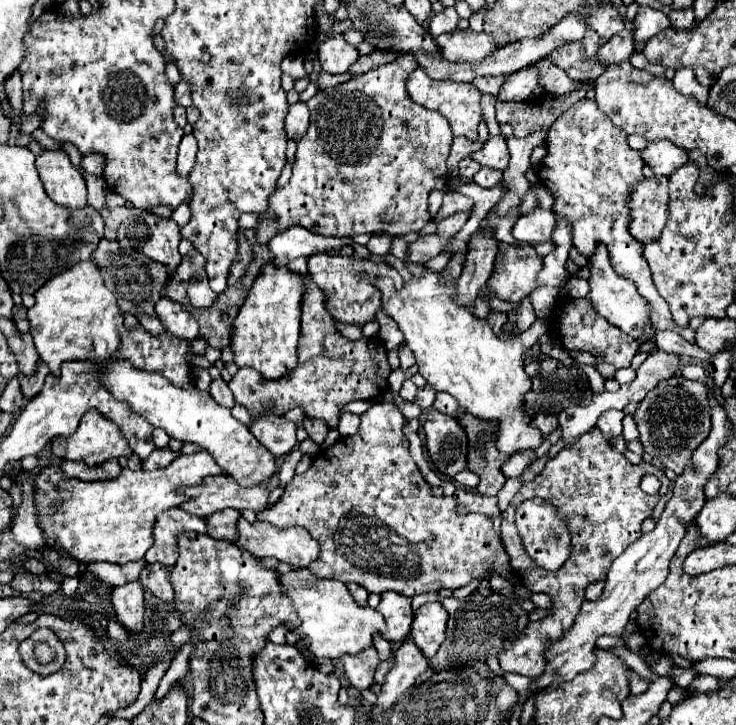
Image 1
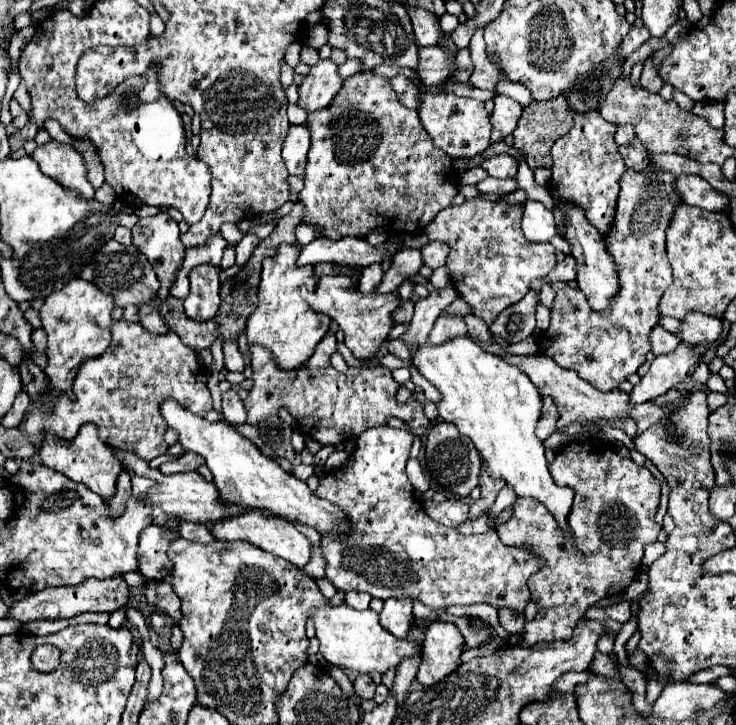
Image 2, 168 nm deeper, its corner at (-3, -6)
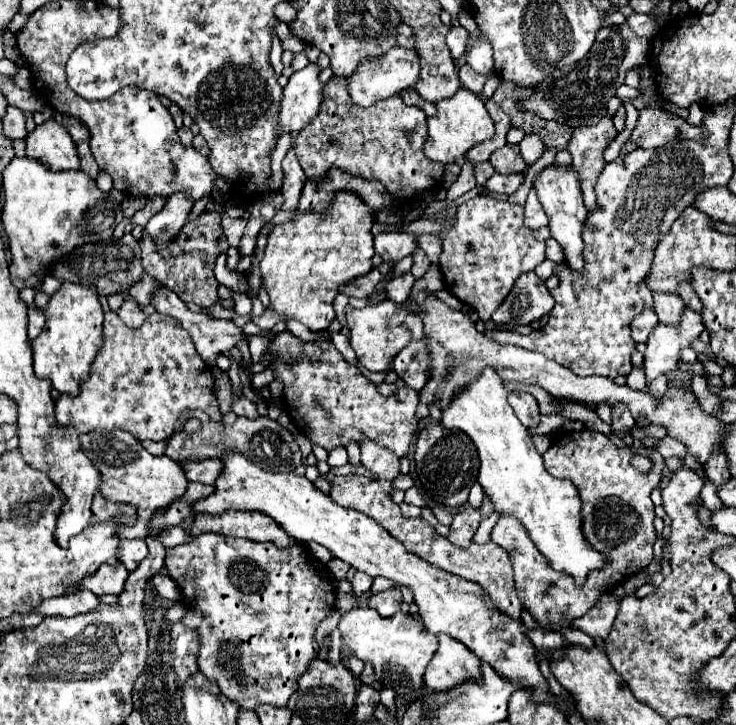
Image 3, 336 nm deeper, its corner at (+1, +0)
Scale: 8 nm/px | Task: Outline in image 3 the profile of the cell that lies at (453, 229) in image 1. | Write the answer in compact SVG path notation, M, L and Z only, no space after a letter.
M417 249L417 251L413 253L413 267L411 267L411 273L413 273L413 277L421 279L421 277L427 273L429 265L431 265L431 261L427 259L425 251L423 251L423 249Z

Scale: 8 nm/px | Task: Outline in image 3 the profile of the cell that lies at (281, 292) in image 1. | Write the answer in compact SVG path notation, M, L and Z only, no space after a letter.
M337 191L327 211L297 211L291 221L273 227L261 259L271 309L285 313L289 319L297 319L311 331L325 331L335 319L333 299L339 285L367 275L373 269L373 223L375 211L359 195Z

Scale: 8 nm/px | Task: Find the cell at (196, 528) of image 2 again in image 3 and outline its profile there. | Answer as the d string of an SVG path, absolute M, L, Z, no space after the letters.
M167 527L161 531L161 543L165 549L171 549L175 545L181 545L185 541L191 541L193 537L183 527Z

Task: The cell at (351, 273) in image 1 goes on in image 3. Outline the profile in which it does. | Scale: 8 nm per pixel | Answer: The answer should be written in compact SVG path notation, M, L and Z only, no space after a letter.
M389 299L381 301L379 305L363 307L363 309L347 307L347 327L351 331L351 347L357 353L359 363L373 373L387 371L393 357L409 341L419 341L423 337L423 323L419 321L419 317Z

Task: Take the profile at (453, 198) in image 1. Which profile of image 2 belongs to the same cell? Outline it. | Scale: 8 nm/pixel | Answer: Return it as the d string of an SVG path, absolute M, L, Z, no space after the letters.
M473 199L463 205L445 207L425 227L429 241L451 243L447 257L451 279L475 315L487 325L491 325L503 309L521 301L529 293L531 281L545 277L555 267L555 247L551 243L527 243L527 239L523 239L521 215L523 207L519 205Z

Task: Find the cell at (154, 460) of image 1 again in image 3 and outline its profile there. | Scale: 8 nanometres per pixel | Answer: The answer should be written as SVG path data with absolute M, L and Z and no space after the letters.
M203 459L203 461L185 461L185 475L189 481L201 481L207 485L215 485L219 475L223 473L223 463L217 459Z

